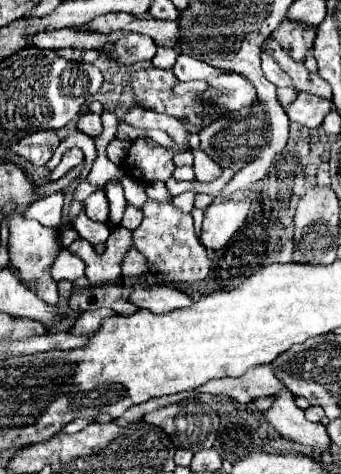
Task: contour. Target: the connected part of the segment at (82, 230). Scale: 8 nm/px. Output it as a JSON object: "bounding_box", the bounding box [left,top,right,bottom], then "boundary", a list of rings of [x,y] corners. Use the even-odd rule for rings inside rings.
{"bounding_box":[72,210,111,245],"boundary":[[[84,210],[76,217],[72,223],[72,227],[78,232],[80,237],[87,239],[93,245],[105,243],[107,237],[109,237],[109,233],[111,233],[107,225],[89,219]]]}

